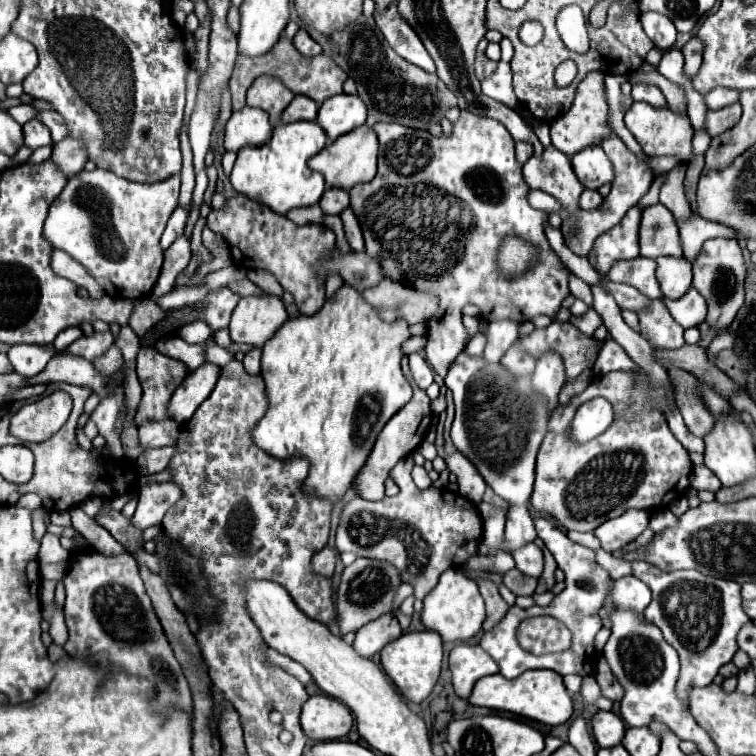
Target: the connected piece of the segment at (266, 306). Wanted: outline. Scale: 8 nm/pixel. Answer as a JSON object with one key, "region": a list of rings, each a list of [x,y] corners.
{"region":[[[278,296],[240,298],[230,320],[230,338],[236,344],[262,348],[284,322],[288,314]]]}

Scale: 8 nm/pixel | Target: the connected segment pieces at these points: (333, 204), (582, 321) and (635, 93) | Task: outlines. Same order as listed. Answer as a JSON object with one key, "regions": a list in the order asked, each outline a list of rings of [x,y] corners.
{"regions":[[[[328,188],[320,198],[320,208],[324,214],[342,214],[342,210],[346,210],[348,204],[350,196],[346,190],[340,188]]],[[[588,310],[588,312],[582,314],[582,316],[570,316],[570,324],[576,326],[578,330],[582,330],[582,334],[592,336],[594,330],[602,324],[602,318],[600,318],[594,310]]],[[[640,82],[632,84],[632,98],[644,100],[644,102],[648,102],[652,106],[658,106],[658,108],[666,106],[664,94],[658,90],[658,86],[650,86],[650,84],[640,84]]]]}

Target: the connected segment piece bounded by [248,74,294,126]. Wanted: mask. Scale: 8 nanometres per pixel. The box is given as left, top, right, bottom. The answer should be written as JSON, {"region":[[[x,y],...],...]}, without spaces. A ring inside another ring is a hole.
{"region":[[[268,74],[256,78],[248,90],[248,106],[266,110],[274,126],[280,122],[280,114],[290,104],[292,98],[294,98],[294,92],[286,88],[280,78],[268,76]]]}

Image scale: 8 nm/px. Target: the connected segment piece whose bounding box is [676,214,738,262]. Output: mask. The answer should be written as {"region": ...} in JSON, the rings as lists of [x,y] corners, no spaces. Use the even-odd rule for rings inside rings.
{"region":[[[692,214],[690,218],[686,220],[676,220],[678,224],[678,230],[680,230],[680,238],[682,238],[682,248],[684,248],[684,256],[692,262],[704,240],[708,238],[738,238],[738,234],[732,230],[732,228],[726,228],[722,224],[716,224],[716,222],[708,222],[696,214]]]}

